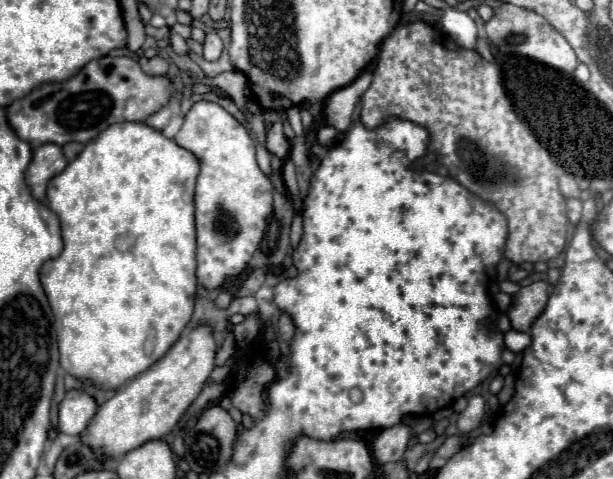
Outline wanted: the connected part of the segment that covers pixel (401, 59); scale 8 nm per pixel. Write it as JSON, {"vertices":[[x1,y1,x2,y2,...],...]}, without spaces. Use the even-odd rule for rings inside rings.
{"vertices":[[408,22,408,24,400,24,392,30,392,34,382,42,382,48,380,48,380,56,378,56,378,62,374,66,374,80,370,84,370,88,362,94,362,112,360,112,360,118,362,122,366,124,366,128,376,128,380,126,386,118,390,116,398,116,398,118,404,118,404,120,410,120,410,122,416,122,424,128,428,128,430,132,430,150,438,152,440,156,440,162,450,170,450,176,456,178,462,186,466,186,472,194,476,194,478,198,486,200,486,202,492,202,498,206,498,210,508,218,508,240,506,240,506,250,504,250,504,256,514,262,514,264,522,264,522,262,548,262,552,258,556,258,567,245,567,232,574,232,574,224,568,220,568,208,566,208,566,202,570,198,578,198,582,192,588,192,590,194,590,178,584,178,574,176,574,174,564,169,558,162,551,156,550,152,538,142,538,138,534,136,534,132,516,116,514,108,512,108,512,102,506,98,504,94,504,86,502,86,502,78,500,78,500,70,484,60,476,50,468,50,468,48,462,48,458,46,454,40,444,40,448,36,444,36,436,26,432,24,426,24,426,22]]}

